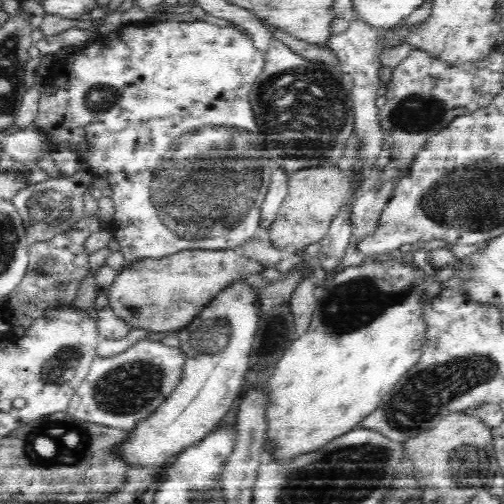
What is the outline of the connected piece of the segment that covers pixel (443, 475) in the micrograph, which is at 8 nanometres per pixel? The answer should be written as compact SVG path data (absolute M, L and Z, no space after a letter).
M464 412L448 414L434 428L425 430L420 434L414 435L404 443L405 452L413 461L411 470L413 478L418 481L422 487L429 486L450 486L450 488L458 488L458 486L487 486L487 482L498 471L496 467L497 455L493 446L493 434L491 428L486 426L475 415L467 415Z

